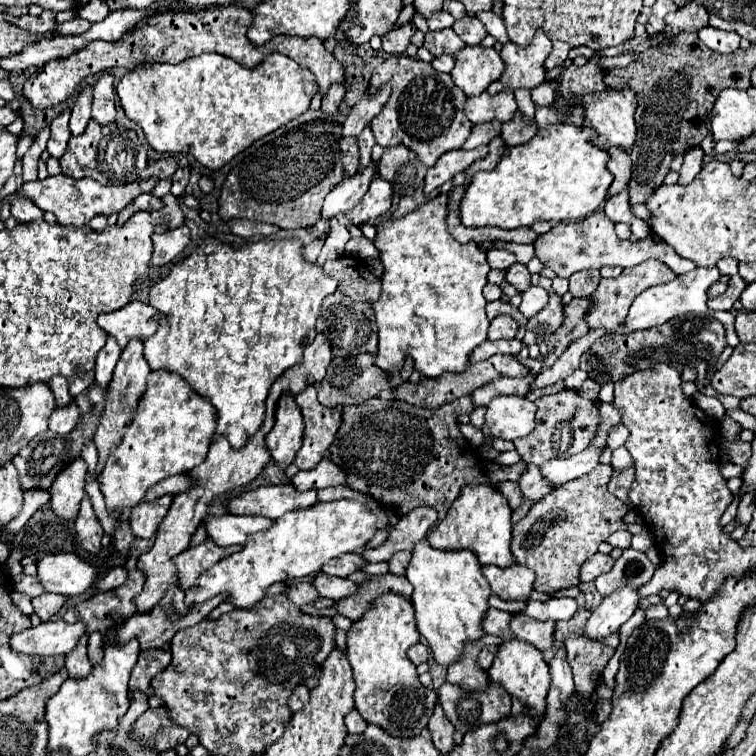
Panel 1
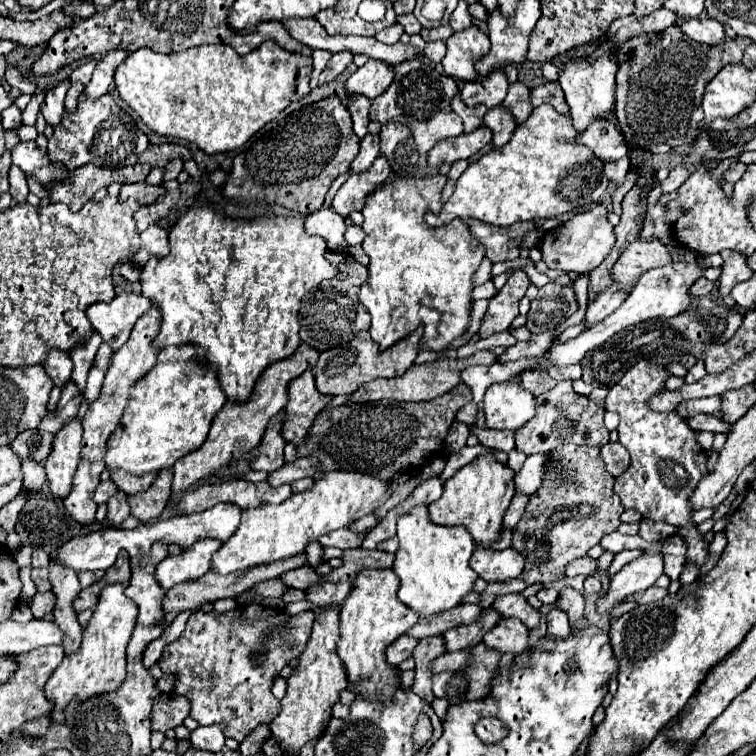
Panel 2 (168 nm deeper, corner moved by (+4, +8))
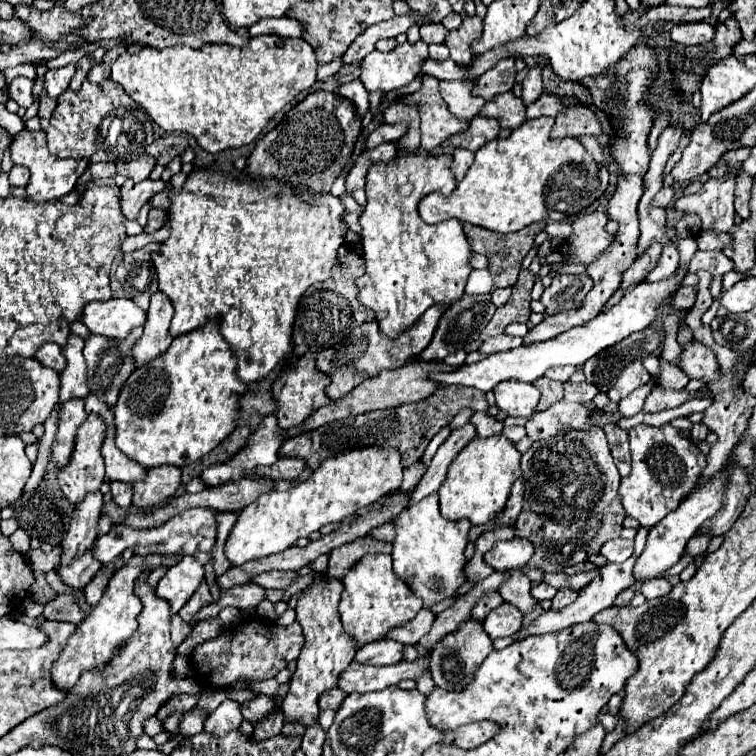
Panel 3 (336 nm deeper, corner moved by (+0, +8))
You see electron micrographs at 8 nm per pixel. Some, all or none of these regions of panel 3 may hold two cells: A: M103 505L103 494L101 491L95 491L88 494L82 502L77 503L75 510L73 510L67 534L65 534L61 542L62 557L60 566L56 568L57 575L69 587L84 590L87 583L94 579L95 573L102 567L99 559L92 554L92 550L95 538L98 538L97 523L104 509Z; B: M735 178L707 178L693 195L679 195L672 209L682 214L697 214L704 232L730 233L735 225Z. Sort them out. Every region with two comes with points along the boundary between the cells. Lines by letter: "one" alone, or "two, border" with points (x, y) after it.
A: two, border (93, 544), (82, 555), (60, 566)
B: one

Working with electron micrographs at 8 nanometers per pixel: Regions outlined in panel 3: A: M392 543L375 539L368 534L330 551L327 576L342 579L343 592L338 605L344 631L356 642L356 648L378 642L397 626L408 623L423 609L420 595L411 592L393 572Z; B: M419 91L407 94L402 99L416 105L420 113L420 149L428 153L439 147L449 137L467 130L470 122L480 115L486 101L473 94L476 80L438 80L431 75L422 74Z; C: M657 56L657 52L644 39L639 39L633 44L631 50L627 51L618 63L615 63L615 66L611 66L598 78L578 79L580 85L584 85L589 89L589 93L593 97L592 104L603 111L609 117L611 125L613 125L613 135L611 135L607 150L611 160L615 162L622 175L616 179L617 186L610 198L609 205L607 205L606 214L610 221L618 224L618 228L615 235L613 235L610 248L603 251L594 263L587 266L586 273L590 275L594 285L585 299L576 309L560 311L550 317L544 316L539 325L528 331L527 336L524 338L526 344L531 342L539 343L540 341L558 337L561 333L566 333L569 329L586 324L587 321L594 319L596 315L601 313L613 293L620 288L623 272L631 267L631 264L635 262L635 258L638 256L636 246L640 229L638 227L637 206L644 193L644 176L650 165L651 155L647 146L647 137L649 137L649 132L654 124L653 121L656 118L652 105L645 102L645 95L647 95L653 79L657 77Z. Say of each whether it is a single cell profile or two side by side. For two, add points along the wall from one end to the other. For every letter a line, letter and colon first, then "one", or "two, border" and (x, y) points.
A: two, border (390, 554), (382, 552), (365, 554), (342, 578)
B: two, border (438, 80), (438, 92), (447, 108), (457, 117), (466, 119), (469, 122)
C: one

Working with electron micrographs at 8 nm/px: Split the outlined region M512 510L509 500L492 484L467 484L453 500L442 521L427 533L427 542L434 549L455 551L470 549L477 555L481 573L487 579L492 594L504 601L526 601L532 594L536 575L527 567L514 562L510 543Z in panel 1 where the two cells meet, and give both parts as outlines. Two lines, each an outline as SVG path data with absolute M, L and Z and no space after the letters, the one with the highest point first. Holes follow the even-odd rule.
M467 484L453 500L442 521L427 533L427 542L434 549L455 551L470 549L477 555L480 565L509 567L514 562L510 543L512 538L512 510L509 500L492 484Z
M513 562L509 567L482 565L481 573L487 579L492 594L504 601L526 601L532 594L536 575L520 563Z

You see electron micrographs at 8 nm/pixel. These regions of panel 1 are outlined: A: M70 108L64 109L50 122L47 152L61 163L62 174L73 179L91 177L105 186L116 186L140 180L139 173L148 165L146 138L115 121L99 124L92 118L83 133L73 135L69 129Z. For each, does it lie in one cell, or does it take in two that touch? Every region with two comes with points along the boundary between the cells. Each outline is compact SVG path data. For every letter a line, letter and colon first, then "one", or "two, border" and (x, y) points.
A: two, border (72, 134), (67, 139), (66, 148), (62, 152), (60, 159)

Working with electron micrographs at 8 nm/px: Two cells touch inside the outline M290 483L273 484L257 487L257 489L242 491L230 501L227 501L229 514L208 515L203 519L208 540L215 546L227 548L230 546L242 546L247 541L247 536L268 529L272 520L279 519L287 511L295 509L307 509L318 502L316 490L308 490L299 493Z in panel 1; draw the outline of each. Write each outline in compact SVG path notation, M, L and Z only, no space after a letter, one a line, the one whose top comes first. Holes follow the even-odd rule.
M290 483L273 484L242 491L227 501L231 515L262 515L267 519L279 519L287 511L307 509L318 502L316 490L299 493Z
M208 515L203 519L208 540L215 546L227 548L242 546L247 536L268 529L272 519L262 515Z

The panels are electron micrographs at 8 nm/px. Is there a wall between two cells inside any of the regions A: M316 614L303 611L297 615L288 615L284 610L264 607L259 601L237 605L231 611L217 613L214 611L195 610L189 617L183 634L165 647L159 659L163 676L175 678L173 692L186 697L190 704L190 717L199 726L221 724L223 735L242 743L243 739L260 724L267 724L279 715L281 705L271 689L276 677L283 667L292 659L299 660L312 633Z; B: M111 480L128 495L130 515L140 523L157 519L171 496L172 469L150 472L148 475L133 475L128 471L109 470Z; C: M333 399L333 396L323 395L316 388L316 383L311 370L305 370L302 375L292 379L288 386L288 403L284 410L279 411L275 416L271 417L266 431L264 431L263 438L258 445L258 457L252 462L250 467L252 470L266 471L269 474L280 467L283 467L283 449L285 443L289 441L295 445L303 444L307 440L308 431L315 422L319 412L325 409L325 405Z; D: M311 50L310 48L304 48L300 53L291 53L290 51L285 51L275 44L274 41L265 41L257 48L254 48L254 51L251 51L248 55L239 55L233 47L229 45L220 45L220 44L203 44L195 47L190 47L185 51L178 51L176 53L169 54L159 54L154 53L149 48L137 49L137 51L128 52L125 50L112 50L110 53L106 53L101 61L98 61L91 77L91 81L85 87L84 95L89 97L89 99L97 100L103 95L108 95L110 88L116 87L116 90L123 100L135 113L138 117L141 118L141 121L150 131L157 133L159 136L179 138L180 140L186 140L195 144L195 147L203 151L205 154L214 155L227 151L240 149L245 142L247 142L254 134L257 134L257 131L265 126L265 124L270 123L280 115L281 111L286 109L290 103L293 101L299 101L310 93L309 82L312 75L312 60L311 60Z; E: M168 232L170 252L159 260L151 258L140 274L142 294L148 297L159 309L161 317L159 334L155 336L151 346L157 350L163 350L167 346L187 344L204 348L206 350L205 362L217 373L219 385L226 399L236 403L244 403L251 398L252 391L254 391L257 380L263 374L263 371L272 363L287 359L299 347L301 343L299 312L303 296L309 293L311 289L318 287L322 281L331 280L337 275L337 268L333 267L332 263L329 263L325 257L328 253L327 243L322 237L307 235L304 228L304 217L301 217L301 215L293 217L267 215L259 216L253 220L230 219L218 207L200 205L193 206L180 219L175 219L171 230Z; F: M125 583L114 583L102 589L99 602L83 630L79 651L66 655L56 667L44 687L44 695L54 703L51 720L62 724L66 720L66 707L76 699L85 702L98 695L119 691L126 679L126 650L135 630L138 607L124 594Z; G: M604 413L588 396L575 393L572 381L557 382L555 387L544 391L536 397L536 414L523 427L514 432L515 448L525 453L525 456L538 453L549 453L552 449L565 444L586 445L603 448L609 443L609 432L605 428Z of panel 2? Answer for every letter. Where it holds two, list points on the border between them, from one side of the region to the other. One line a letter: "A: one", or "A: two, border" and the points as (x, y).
A: one
B: two, border (158, 472), (153, 482), (146, 489), (128, 496)
C: two, border (284, 409), (285, 417), (281, 433), (285, 442)
D: two, border (128, 52), (114, 71), (113, 86)
E: one
F: one
G: one

